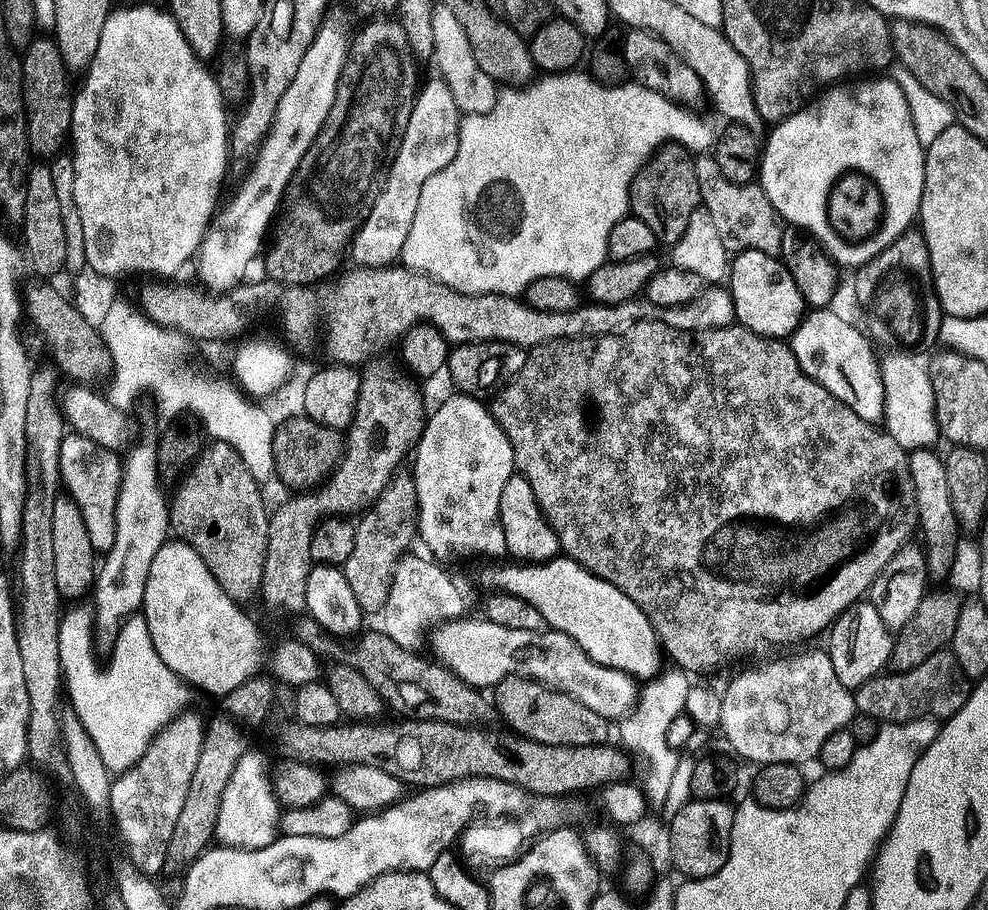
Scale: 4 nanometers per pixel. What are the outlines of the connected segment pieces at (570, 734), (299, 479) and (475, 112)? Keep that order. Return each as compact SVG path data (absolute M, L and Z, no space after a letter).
M506 677L494 688L494 703L499 719L505 720L524 740L548 747L598 747L607 745L609 721L564 693L556 692L536 680Z
M307 418L290 420L277 430L274 440L275 475L286 487L293 488L293 493L304 494L315 490L325 483L340 465L345 447L345 441L339 432L324 428Z
M442 2L435 3L432 21L435 44L434 62L435 65L438 64L439 75L450 86L450 92L454 94L454 102L457 103L461 115L485 116L497 105L497 98L501 93L499 85L478 66L470 40L459 25L458 18L451 13L448 6Z

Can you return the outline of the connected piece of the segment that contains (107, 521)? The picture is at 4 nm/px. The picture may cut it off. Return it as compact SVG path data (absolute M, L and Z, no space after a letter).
M65 435L61 442L59 479L64 480L68 487L67 495L82 512L87 533L90 534L90 543L97 554L110 553L114 548L116 515L123 478L124 465L115 451L108 451L85 436Z

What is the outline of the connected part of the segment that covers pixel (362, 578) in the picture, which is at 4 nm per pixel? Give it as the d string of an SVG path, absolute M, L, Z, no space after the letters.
M407 472L397 473L390 486L357 523L354 552L342 566L342 571L362 612L372 616L383 615L387 606L396 567L418 536L419 498L415 477Z

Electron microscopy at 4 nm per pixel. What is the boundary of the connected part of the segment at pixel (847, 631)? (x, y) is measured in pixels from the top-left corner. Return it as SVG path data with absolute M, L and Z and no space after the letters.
M861 602L848 609L831 629L832 648L830 655L834 662L834 674L838 674L838 682L849 690L860 688L874 677L881 675L889 667L894 645L894 636L883 621L882 614L876 604Z

